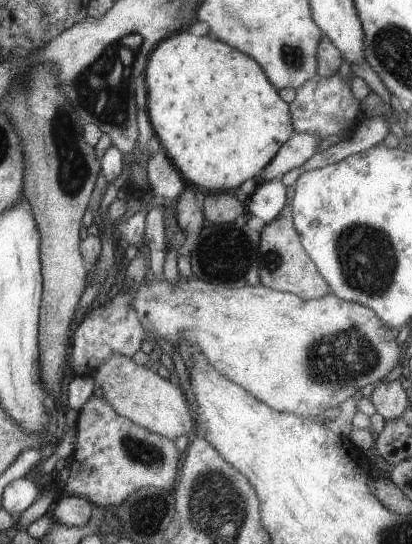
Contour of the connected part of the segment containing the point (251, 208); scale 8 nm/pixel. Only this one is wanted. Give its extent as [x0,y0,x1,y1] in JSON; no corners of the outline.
[247,179,288,223]

